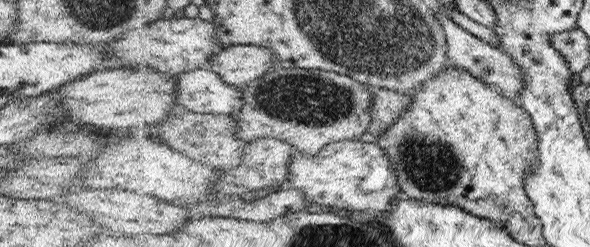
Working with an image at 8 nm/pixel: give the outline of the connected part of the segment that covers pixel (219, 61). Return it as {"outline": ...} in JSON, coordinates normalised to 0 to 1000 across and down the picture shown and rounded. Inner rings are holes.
{"outline":[[[403,178],[380,190],[356,255],[383,336],[414,352],[468,275],[468,215],[458,190]]]}

